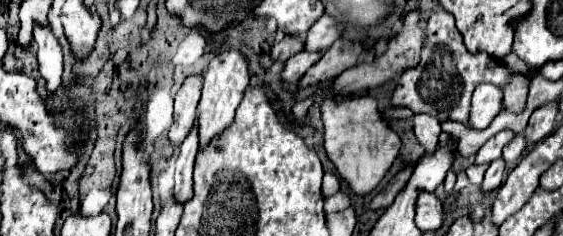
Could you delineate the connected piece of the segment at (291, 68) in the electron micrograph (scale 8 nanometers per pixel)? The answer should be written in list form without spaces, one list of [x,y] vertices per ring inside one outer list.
[[[301,51],[301,53],[293,55],[291,59],[287,59],[287,63],[285,63],[285,71],[283,71],[283,81],[287,81],[287,83],[295,83],[295,81],[299,81],[299,79],[305,75],[305,71],[321,59],[321,55],[323,55],[321,51],[317,51],[317,53]]]

